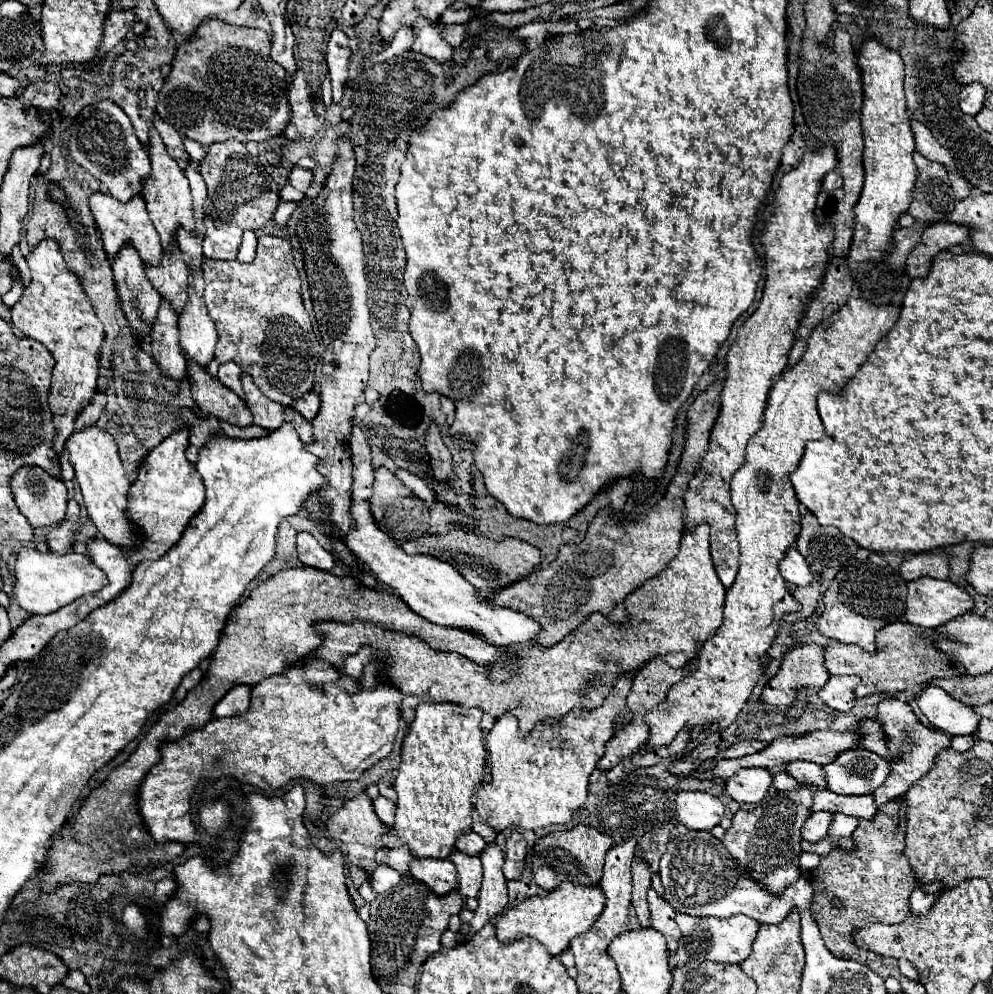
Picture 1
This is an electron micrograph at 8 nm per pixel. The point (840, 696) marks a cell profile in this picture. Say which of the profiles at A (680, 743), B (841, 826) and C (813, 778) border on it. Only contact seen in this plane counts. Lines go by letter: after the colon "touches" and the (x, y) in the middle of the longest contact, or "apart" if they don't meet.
A: apart
B: apart
C: apart

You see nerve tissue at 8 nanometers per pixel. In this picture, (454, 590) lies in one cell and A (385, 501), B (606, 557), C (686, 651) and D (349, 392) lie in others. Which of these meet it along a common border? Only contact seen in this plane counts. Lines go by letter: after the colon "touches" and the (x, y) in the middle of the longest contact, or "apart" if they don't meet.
A: touches (373, 516)
B: touches (518, 611)
C: touches (524, 643)
D: touches (351, 501)

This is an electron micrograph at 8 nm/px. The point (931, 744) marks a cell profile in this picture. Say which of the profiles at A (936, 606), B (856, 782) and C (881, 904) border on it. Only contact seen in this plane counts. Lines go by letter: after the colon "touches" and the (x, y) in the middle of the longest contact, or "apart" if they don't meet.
A: apart
B: touches (886, 777)
C: touches (889, 800)

